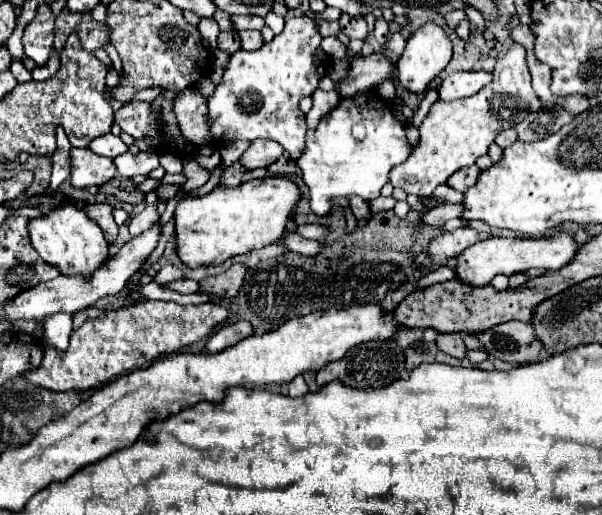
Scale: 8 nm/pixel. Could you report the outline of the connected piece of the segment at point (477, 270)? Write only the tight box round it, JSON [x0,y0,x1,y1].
[455,232,577,286]

